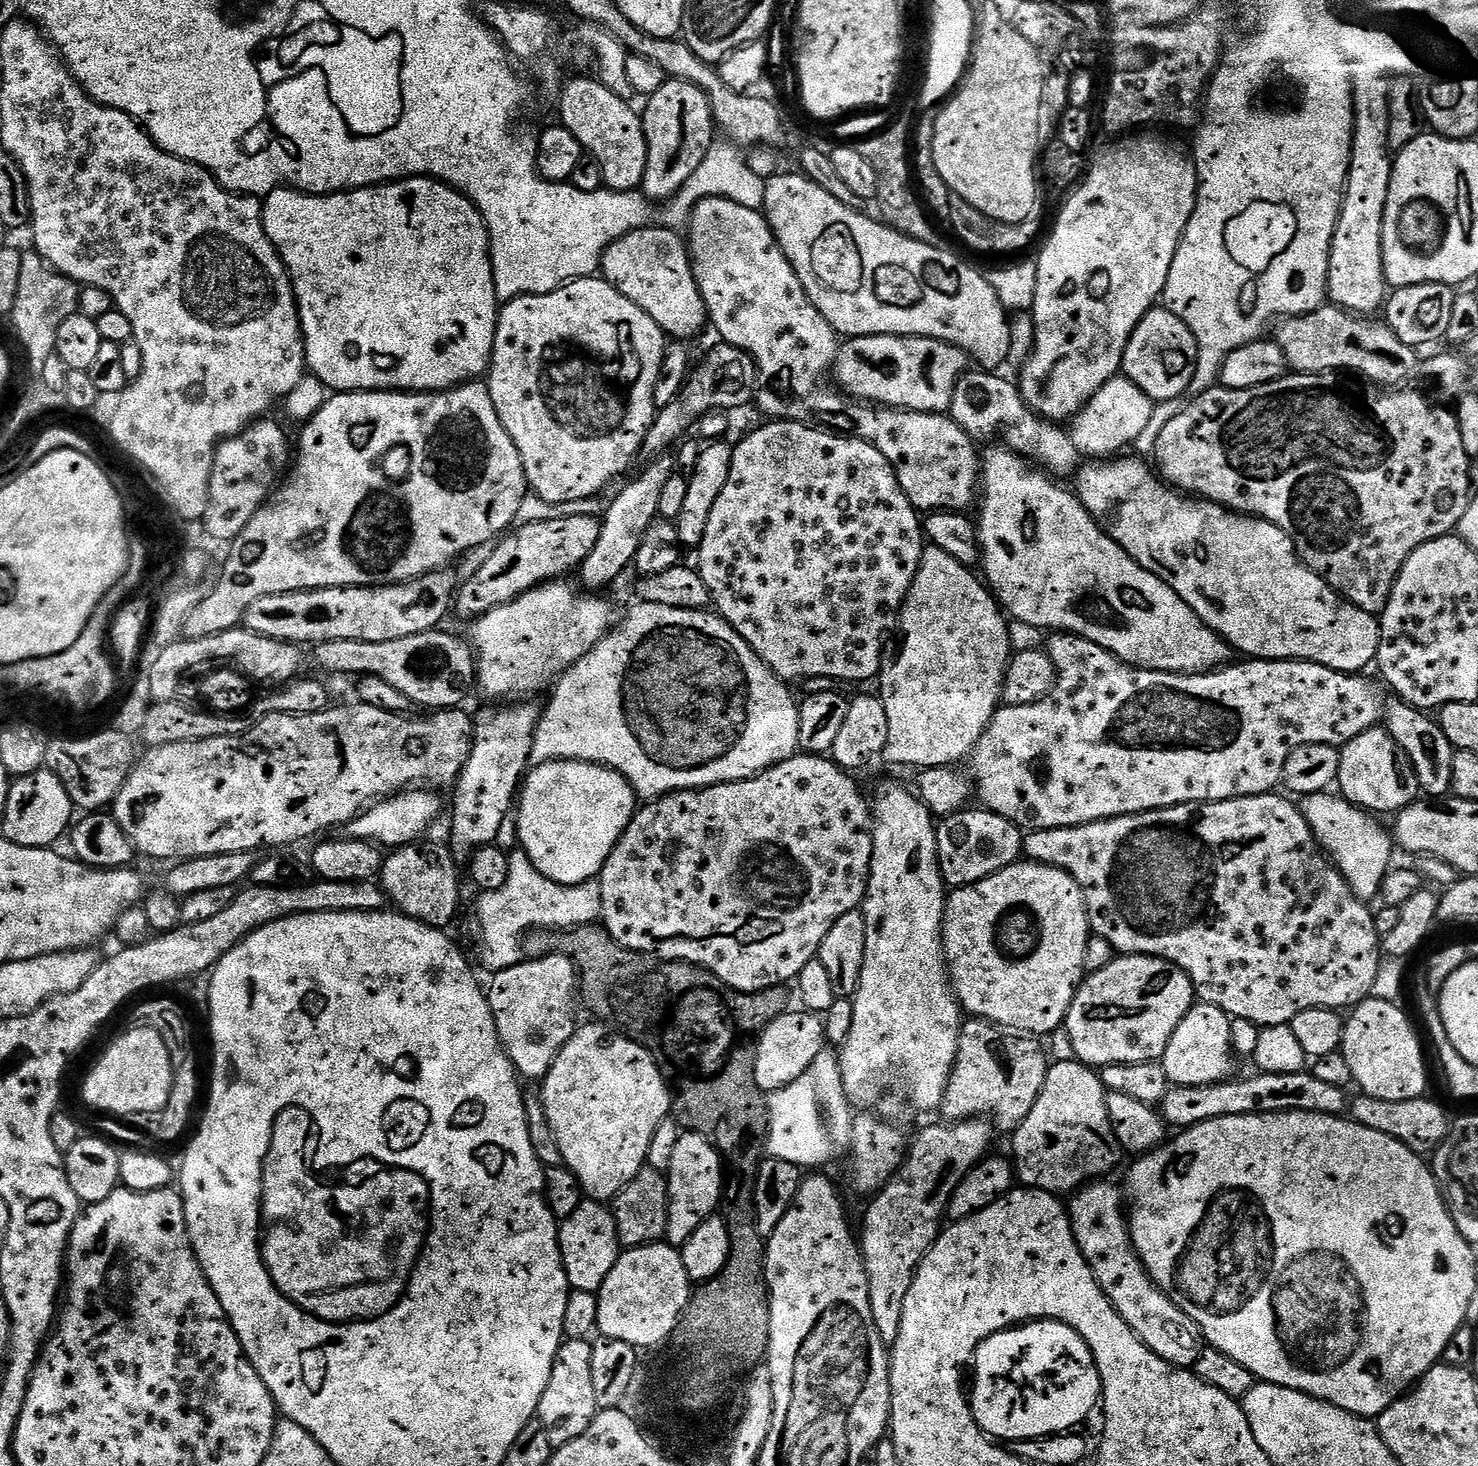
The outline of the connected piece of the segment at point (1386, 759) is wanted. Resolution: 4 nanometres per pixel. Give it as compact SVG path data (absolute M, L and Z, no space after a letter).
M1377 726L1358 734L1340 748L1340 765L1336 779L1339 795L1369 814L1395 814L1417 803L1422 789L1418 774L1402 746L1394 742L1387 727Z

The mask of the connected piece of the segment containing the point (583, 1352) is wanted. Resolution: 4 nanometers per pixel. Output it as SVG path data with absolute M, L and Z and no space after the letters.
M565 1339L560 1345L546 1394L542 1394L542 1402L536 1411L542 1426L546 1426L546 1434L550 1434L553 1449L578 1438L578 1434L586 1434L592 1417L598 1411L594 1398L594 1377L590 1370L591 1354L592 1344L587 1339Z

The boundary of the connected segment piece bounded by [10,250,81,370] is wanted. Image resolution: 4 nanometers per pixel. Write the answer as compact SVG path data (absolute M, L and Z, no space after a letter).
M35 250L21 251L22 274L18 274L18 294L14 298L14 306L10 313L12 324L16 327L16 336L33 364L33 369L39 370L46 366L46 358L50 358L56 350L58 329L66 318L77 315L80 307L81 285L63 276L44 261Z

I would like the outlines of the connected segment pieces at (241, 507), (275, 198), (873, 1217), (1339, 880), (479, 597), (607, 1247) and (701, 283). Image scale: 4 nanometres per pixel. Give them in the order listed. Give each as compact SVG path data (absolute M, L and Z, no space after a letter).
M261 418L240 435L223 440L216 449L214 470L210 474L208 512L204 515L203 527L208 527L209 534L216 540L235 540L250 518L254 518L254 514L273 495L278 484L276 476L283 477L289 464L288 436L272 418Z
M409 176L407 180L393 180L387 184L378 184L375 188L353 188L351 192L332 192L329 196L313 196L311 192L302 192L295 188L281 186L263 197L264 229L270 238L272 245L276 247L276 253L280 261L288 269L292 277L292 288L296 291L296 308L300 312L300 328L304 331L304 353L308 359L306 368L309 373L324 383L325 389L337 392L447 392L448 389L458 384L476 382L487 373L489 364L492 363L492 351L494 350L494 338L496 337L496 317L498 315L498 301L496 299L496 287L494 286L494 274L492 273L492 253L488 243L488 227L484 224L482 214L472 205L471 200L463 192L457 192L449 184L441 184L426 176Z
M973 1118L955 1122L939 1122L924 1128L916 1136L916 1141L906 1148L904 1163L889 1178L888 1183L871 1197L868 1209L864 1212L864 1233L859 1233L860 1253L864 1255L864 1265L870 1286L870 1310L874 1314L874 1326L878 1326L878 1334L886 1346L895 1344L900 1337L902 1326L902 1306L906 1302L906 1294L910 1294L910 1286L916 1277L916 1268L924 1260L925 1254L932 1249L932 1244L942 1231L942 1223L948 1211L948 1203L954 1190L971 1168L989 1155L988 1147L992 1144L994 1128L987 1119Z
M1276 795L1239 796L1233 800L1215 800L1213 804L1179 804L1173 808L1159 808L1133 816L1115 816L1073 828L1051 828L1037 832L1028 830L1023 833L1022 852L1031 863L1062 870L1070 874L1074 882L1078 882L1086 902L1091 935L1106 938L1117 954L1160 956L1163 960L1172 961L1192 980L1195 999L1201 1004L1218 1006L1218 1010L1228 1016L1246 1018L1246 1022L1254 1022L1261 1028L1291 1025L1292 1019L1302 1014L1302 1010L1351 1010L1372 996L1374 978L1378 978L1382 937L1376 933L1373 909L1356 897L1340 869L1322 851L1299 807L1287 795Z
M560 516L557 520L522 524L509 531L485 558L484 565L465 584L463 581L459 585L454 597L454 612L458 615L467 618L482 616L506 602L516 600L532 588L559 581L567 577L564 576L567 572L575 573L590 550L594 550L600 533L600 520L592 516Z
M585 1198L578 1206L578 1210L574 1210L570 1218L562 1221L559 1230L560 1253L569 1289L599 1293L602 1282L606 1282L606 1274L614 1270L616 1259L622 1251L611 1207L599 1200Z
M706 198L694 206L692 218L689 220L686 229L686 243L692 258L692 273L696 279L698 290L704 299L704 305L708 311L711 327L716 327L716 332L720 335L717 337L723 343L734 346L746 354L750 354L750 358L756 364L754 404L755 407L760 407L768 415L765 417L775 418L776 420L811 422L816 426L836 426L832 424L841 424L844 427L841 429L845 433L851 434L857 440L865 440L867 444L874 446L874 450L878 450L878 454L882 454L882 458L886 458L886 462L890 462L890 466L894 470L894 474L898 478L898 482L902 486L906 498L910 498L910 502L916 507L917 512L927 514L930 512L964 512L968 510L968 507L972 504L972 499L975 496L977 499L978 477L982 472L982 460L978 452L976 456L975 446L977 447L977 445L974 443L973 438L968 436L948 414L907 412L905 408L882 408L867 402L857 402L833 387L830 383L829 376L840 354L841 341L838 339L838 333L830 326L830 322L826 322L826 318L822 318L822 314L814 306L814 302L810 302L810 298L806 294L802 282L798 282L798 274L794 274L794 266L790 266L790 262L784 257L784 252L781 250L779 242L776 241L772 227L768 224L767 215L763 211L751 208L750 206L738 206L738 202L730 202L726 198Z

